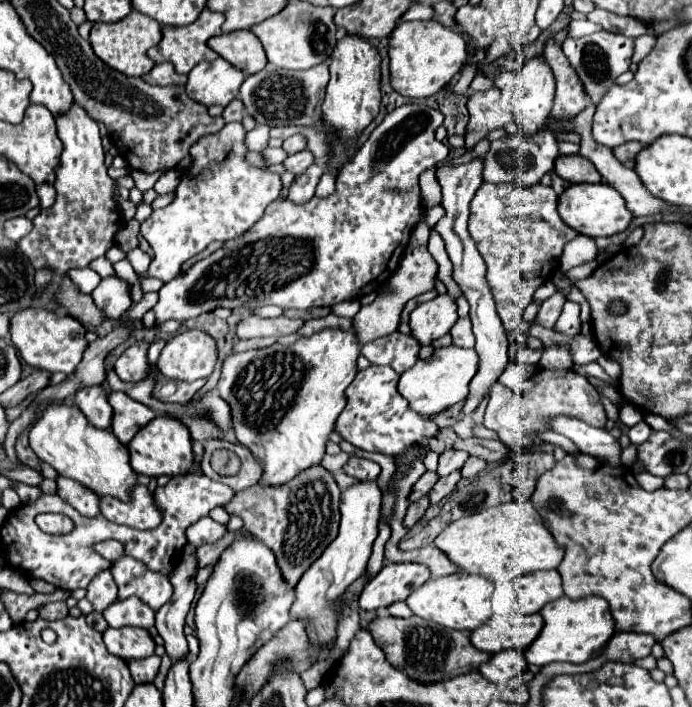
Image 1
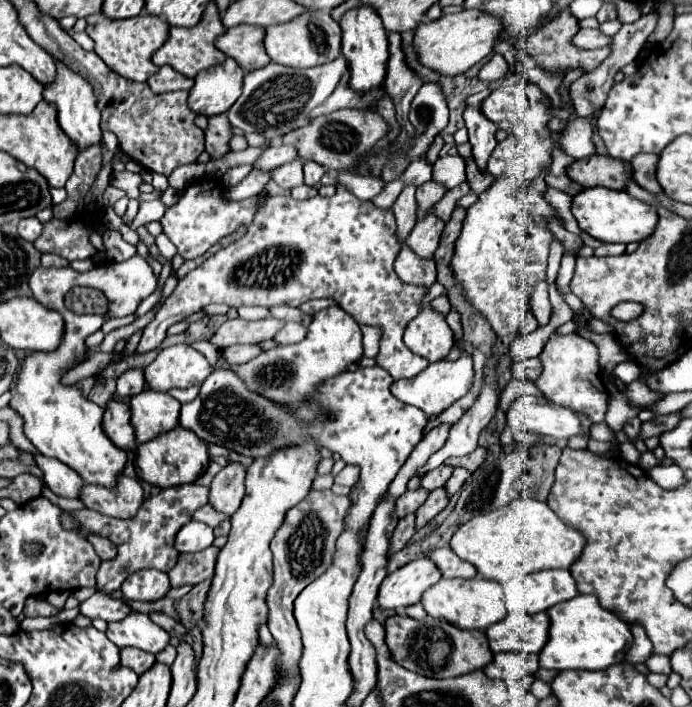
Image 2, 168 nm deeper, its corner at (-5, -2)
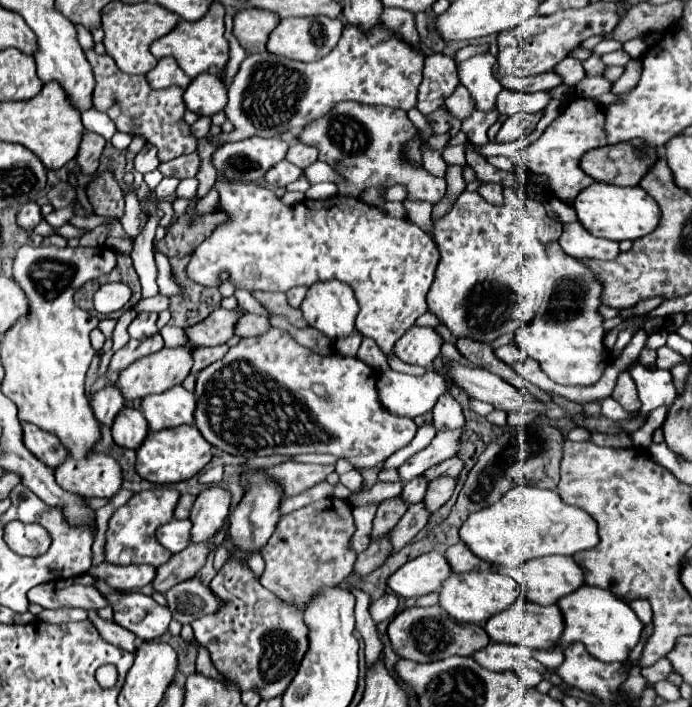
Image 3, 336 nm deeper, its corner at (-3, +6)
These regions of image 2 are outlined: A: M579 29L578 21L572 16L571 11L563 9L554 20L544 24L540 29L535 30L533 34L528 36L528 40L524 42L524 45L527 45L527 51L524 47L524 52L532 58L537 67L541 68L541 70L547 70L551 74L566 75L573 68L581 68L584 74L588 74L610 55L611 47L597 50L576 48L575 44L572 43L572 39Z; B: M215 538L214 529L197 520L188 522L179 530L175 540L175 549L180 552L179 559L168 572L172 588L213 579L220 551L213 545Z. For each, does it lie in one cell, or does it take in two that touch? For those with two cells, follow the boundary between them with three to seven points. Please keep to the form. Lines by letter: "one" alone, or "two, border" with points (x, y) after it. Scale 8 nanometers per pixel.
A: one
B: two, border (212, 545), (199, 551), (180, 554)

